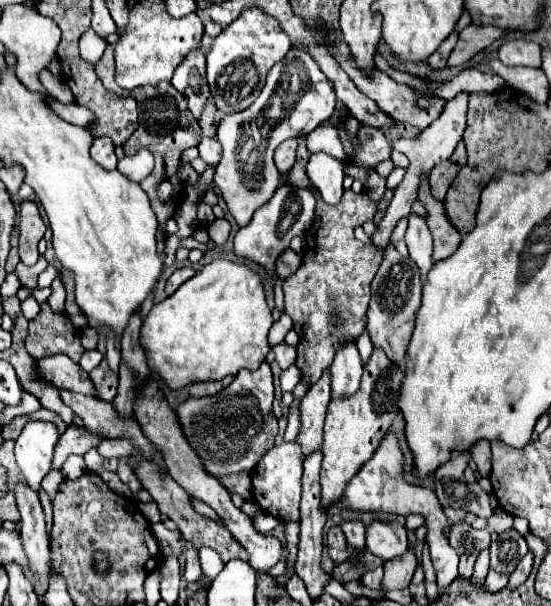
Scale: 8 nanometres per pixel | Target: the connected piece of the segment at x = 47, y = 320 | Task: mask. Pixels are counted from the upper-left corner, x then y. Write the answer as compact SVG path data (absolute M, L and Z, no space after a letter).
M41 304L37 318L29 322L29 336L25 340L27 352L39 360L55 354L67 354L79 362L85 352L81 346L81 332L73 328L65 314L53 314L49 304Z

